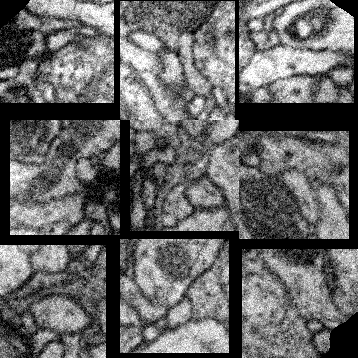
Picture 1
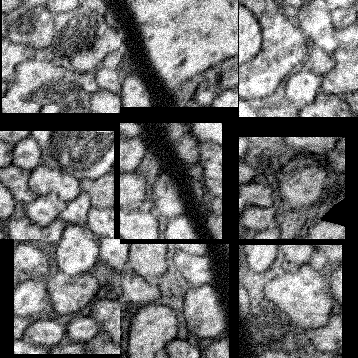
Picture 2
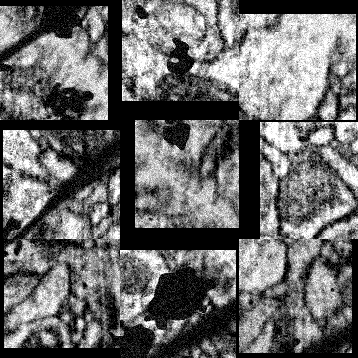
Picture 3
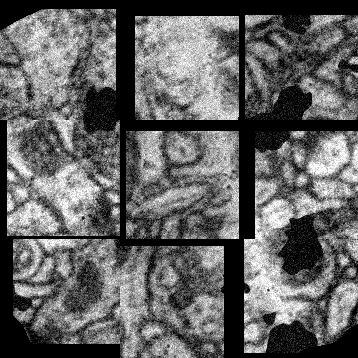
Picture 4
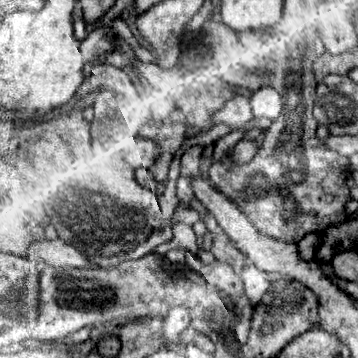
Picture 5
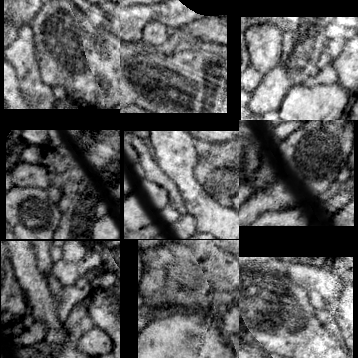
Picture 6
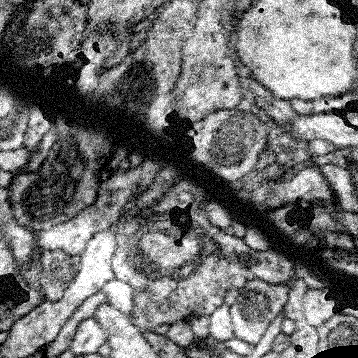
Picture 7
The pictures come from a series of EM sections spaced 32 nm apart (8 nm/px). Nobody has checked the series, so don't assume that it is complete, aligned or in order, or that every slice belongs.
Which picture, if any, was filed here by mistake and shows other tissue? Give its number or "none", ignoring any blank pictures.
2

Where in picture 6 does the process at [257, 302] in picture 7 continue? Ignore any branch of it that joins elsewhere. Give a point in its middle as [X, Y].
[32, 220]

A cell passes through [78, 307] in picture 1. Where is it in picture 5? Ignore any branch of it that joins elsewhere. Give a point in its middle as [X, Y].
[162, 27]

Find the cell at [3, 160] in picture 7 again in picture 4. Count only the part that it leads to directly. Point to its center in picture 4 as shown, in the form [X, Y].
[47, 266]

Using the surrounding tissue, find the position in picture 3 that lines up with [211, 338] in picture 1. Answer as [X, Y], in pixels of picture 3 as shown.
[286, 106]

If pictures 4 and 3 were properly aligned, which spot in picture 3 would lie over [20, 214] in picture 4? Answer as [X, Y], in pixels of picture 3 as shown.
[113, 199]

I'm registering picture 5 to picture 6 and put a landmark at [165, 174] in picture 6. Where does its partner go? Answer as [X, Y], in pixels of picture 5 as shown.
[343, 290]

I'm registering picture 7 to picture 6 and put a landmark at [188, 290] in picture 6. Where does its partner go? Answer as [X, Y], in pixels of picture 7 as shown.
[218, 60]

